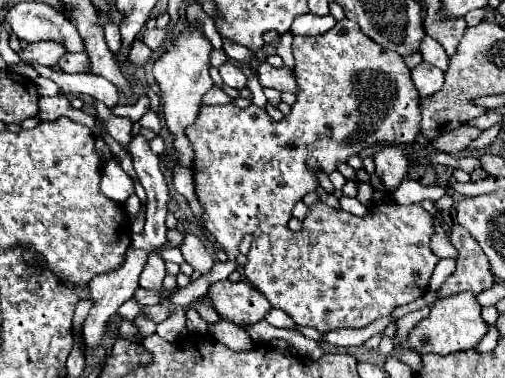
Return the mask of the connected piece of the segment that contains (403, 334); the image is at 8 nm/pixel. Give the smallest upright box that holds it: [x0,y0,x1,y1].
[395,307,429,349]

